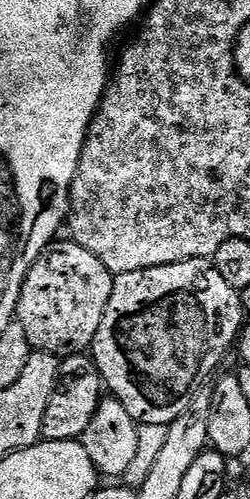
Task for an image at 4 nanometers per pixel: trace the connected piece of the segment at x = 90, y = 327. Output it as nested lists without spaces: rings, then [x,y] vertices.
[[[58,242],[47,248],[28,270],[28,278],[24,278],[16,313],[16,322],[24,326],[24,331],[28,333],[31,349],[59,358],[85,353],[94,343],[100,322],[104,322],[104,310],[108,306],[108,298],[112,298],[114,278],[115,273],[109,272],[104,262],[100,262],[96,254],[84,250],[84,246],[73,242]]]

